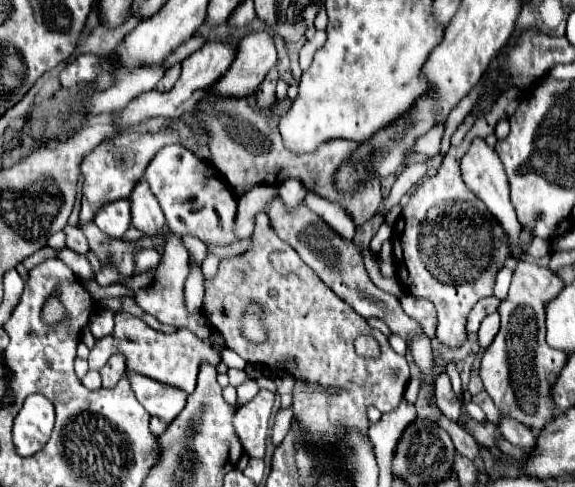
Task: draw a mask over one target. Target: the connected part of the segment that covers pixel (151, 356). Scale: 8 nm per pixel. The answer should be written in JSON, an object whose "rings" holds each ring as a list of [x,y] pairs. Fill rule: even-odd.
{"rings":[[[116,313],[116,327],[114,327],[112,335],[96,339],[96,345],[90,349],[90,357],[88,357],[90,369],[100,371],[114,353],[124,355],[128,371],[136,371],[144,377],[150,377],[164,385],[182,389],[186,393],[192,393],[196,387],[196,375],[198,375],[200,361],[220,363],[220,357],[212,351],[212,347],[208,343],[200,341],[190,329],[176,329],[170,335],[158,333],[158,331],[150,329],[142,319],[138,319],[130,313]]]}

